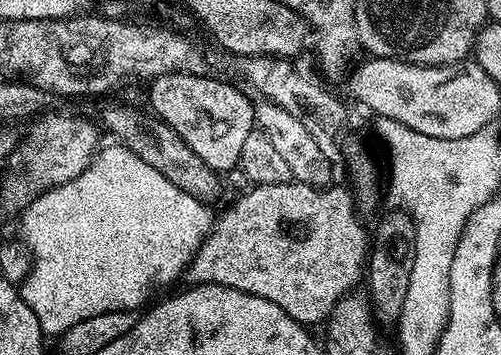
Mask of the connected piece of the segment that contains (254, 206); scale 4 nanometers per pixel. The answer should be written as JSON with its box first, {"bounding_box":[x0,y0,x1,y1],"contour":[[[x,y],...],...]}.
{"bounding_box":[185,180,367,327],"contour":[[[297,180],[284,181],[283,183],[275,183],[274,185],[253,185],[250,193],[245,193],[230,209],[222,211],[221,215],[214,220],[213,227],[206,234],[205,241],[197,249],[197,253],[193,256],[189,264],[186,265],[185,279],[191,285],[221,285],[238,289],[244,293],[250,293],[256,297],[267,299],[271,303],[275,303],[275,307],[279,307],[287,315],[291,315],[291,319],[295,319],[300,325],[306,327],[314,327],[326,320],[329,313],[337,306],[338,301],[350,292],[349,289],[357,281],[357,272],[363,269],[363,249],[361,253],[361,244],[366,244],[367,233],[361,230],[357,223],[358,212],[355,210],[355,201],[351,196],[350,190],[335,189],[336,187],[317,188],[299,182]]]}

